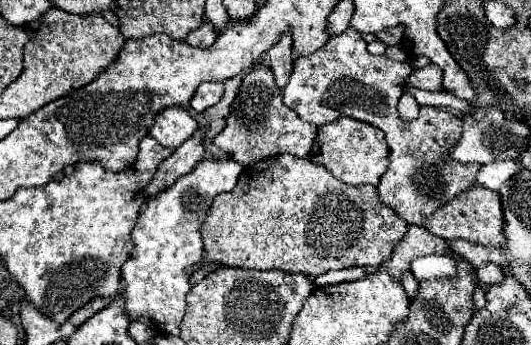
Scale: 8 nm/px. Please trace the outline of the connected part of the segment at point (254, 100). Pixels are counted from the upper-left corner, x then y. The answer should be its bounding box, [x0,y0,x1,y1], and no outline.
[213,65,317,167]

